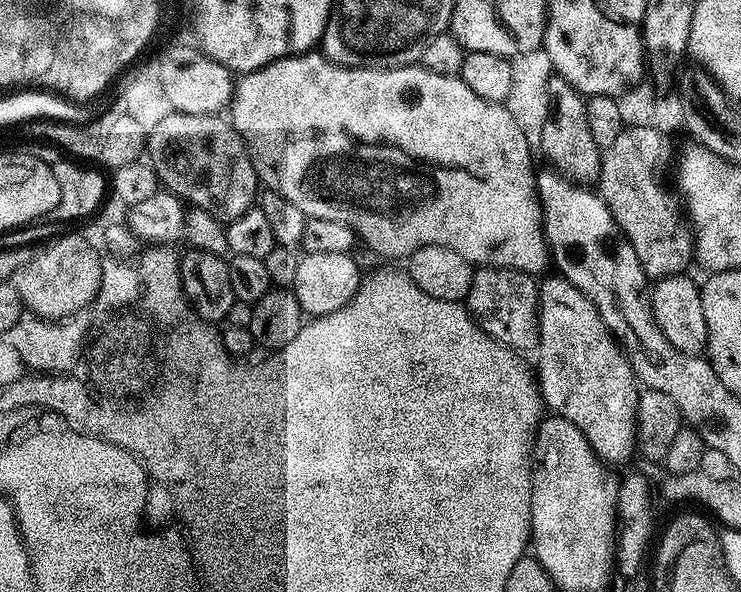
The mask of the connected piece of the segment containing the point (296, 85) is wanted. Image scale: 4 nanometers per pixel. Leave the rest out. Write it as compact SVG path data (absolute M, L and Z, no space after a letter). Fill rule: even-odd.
M313 50L298 56L287 56L281 60L270 62L266 66L262 66L253 72L243 73L234 84L234 99L230 105L230 113L231 112L230 123L232 127L236 129L236 133L240 135L240 139L244 141L244 147L248 149L248 155L252 157L252 165L256 167L259 183L263 185L265 189L278 189L286 198L290 198L290 202L294 202L294 206L298 206L298 210L302 210L309 218L326 218L326 222L342 222L346 226L350 226L356 231L357 237L359 237L363 243L365 240L365 242L380 256L401 256L401 258L407 258L418 250L422 250L422 246L446 246L446 250L454 250L454 254L462 254L462 258L466 258L469 264L473 266L513 268L519 272L527 272L529 274L540 274L540 271L542 271L544 267L549 267L550 253L542 229L542 213L540 211L540 202L536 195L534 171L532 172L531 168L532 158L528 154L530 141L524 137L522 130L518 130L514 118L508 112L504 104L492 104L489 100L478 98L478 94L476 94L460 76L434 74L431 70L423 66L409 66L406 68L346 68L339 64L333 64L327 56L321 54L319 51Z

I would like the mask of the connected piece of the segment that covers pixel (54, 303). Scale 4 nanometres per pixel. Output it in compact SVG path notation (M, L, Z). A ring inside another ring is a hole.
M60 236L41 252L33 251L28 261L13 274L10 281L18 290L25 309L33 317L53 322L72 316L88 307L100 289L102 260L92 253L92 248L80 236Z

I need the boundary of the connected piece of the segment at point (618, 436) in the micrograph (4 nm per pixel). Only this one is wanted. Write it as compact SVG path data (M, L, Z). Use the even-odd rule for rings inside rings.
M552 274L549 280L541 279L538 284L538 307L540 309L540 384L538 392L543 403L553 413L578 426L588 444L601 461L609 465L620 464L636 452L636 398L638 381L628 364L621 345L609 332L602 318L570 281L559 274Z

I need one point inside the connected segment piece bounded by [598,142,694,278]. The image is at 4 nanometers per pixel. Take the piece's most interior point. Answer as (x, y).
(647, 215)

